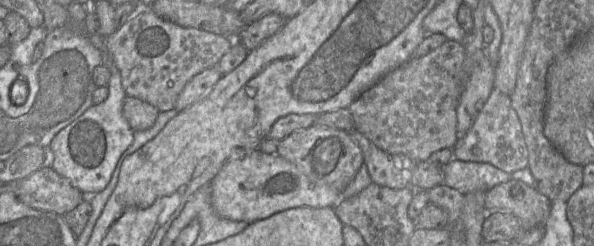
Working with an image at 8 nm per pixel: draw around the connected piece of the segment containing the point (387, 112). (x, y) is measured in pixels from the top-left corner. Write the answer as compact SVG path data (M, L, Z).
M447 40L428 54L412 57L395 68L348 107L355 129L383 151L403 154L414 162L426 161L438 150L453 149L459 139L457 106L465 57L462 43Z

